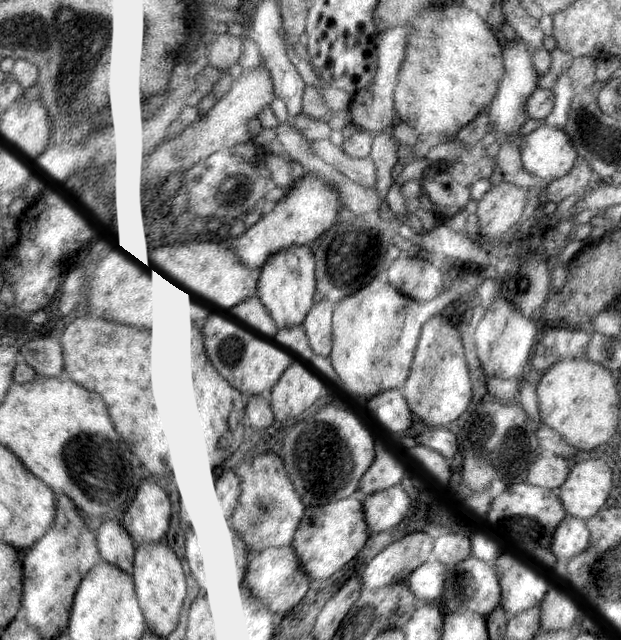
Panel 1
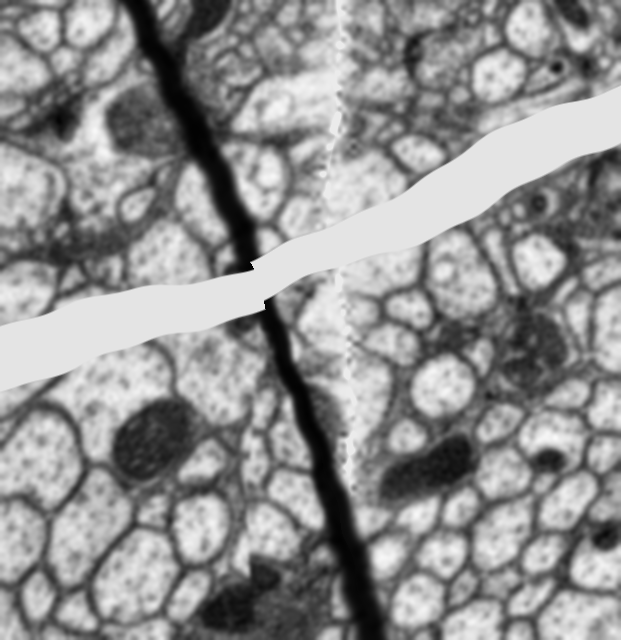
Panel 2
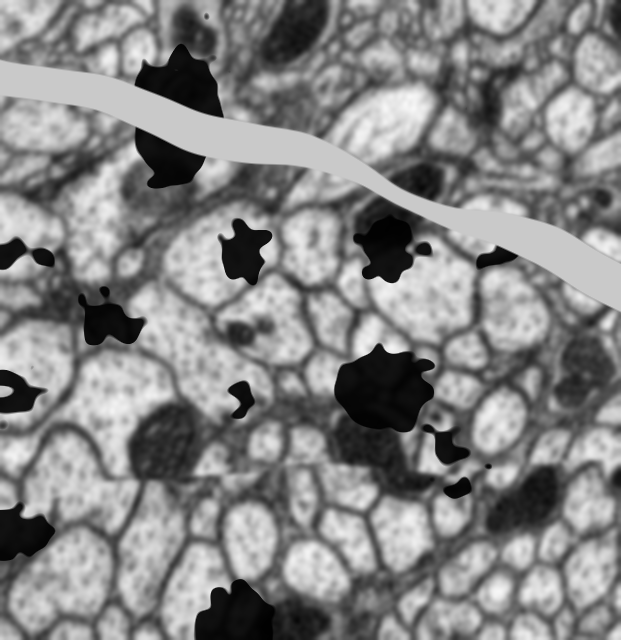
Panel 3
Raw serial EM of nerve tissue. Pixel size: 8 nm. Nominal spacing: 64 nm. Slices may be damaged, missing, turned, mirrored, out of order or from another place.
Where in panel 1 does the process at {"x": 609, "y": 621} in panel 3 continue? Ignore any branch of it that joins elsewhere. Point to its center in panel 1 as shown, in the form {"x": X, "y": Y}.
{"x": 523, "y": 628}

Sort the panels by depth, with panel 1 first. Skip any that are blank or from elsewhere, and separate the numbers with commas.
1, 3, 2

